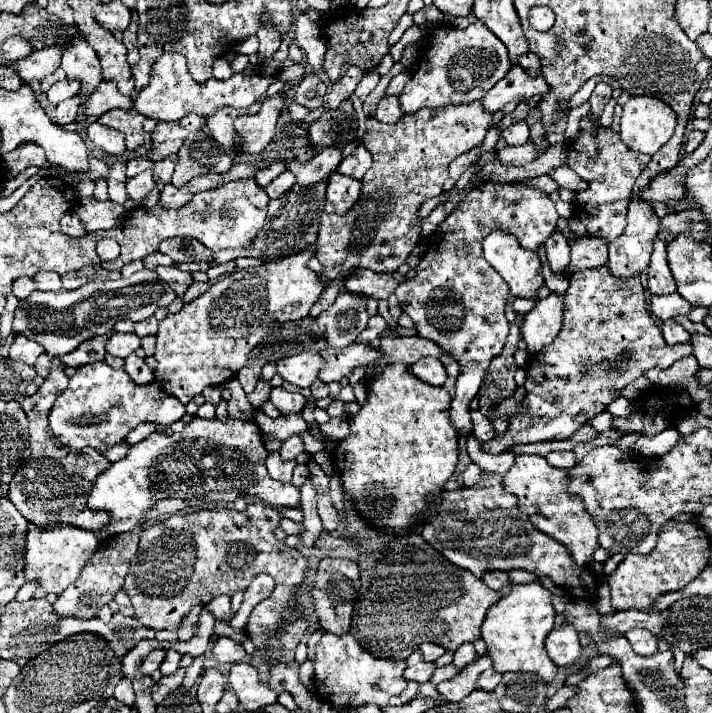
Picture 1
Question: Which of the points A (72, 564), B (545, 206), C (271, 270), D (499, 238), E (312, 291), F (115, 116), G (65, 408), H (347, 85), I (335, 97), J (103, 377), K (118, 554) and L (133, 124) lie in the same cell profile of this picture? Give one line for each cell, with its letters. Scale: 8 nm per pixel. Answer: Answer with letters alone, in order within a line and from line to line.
A
B
C E
D
F L
G J
H I
K

